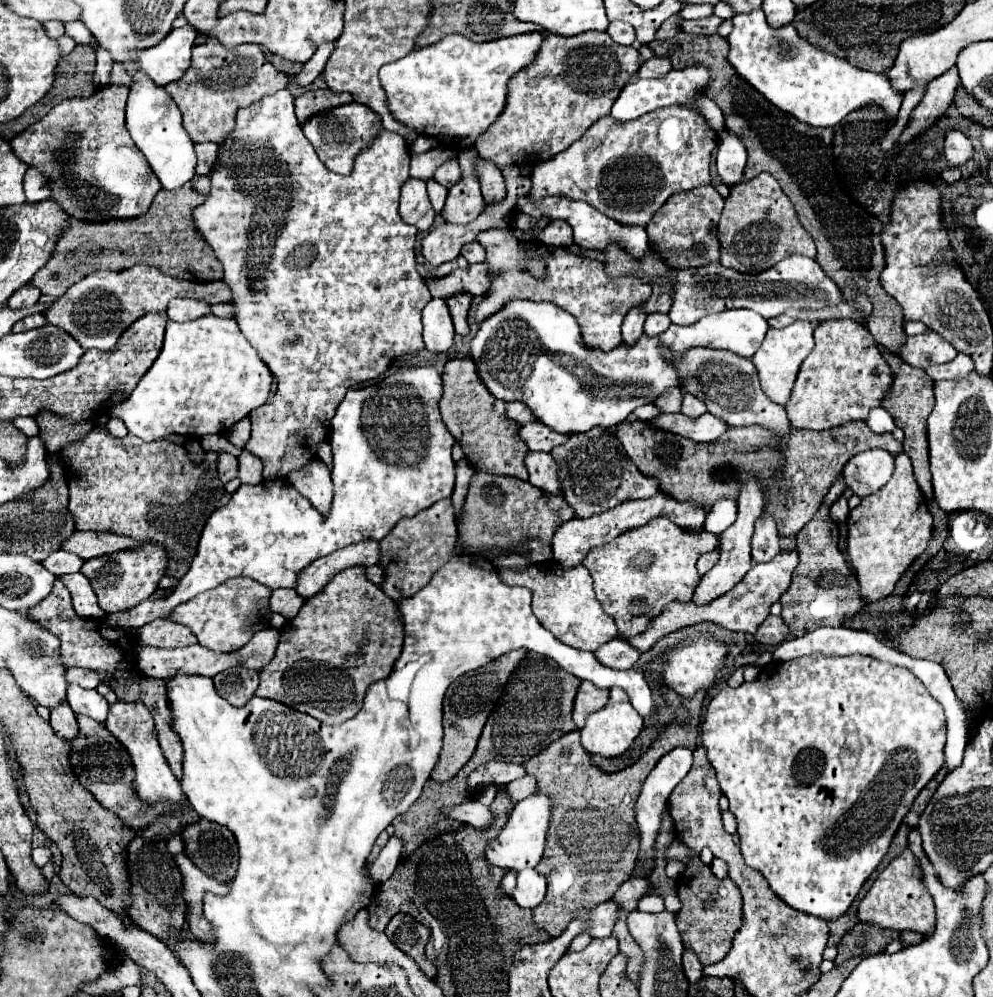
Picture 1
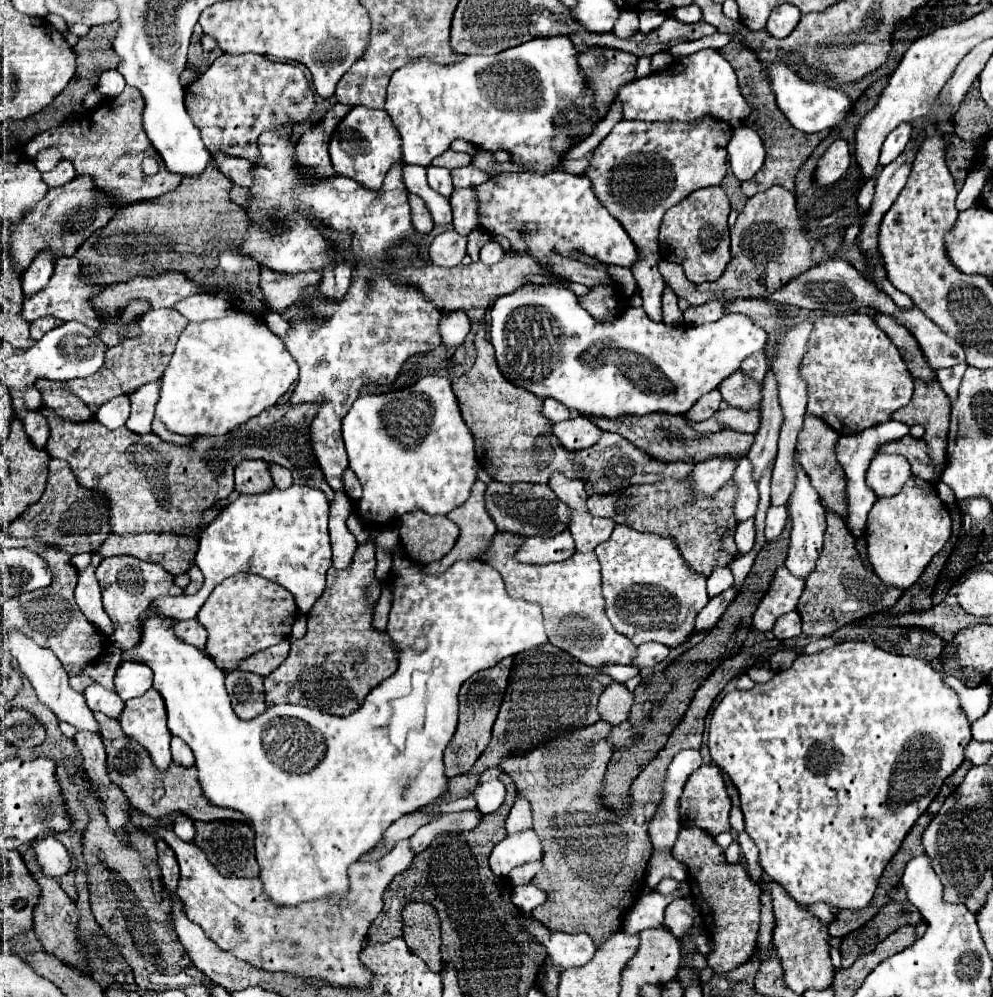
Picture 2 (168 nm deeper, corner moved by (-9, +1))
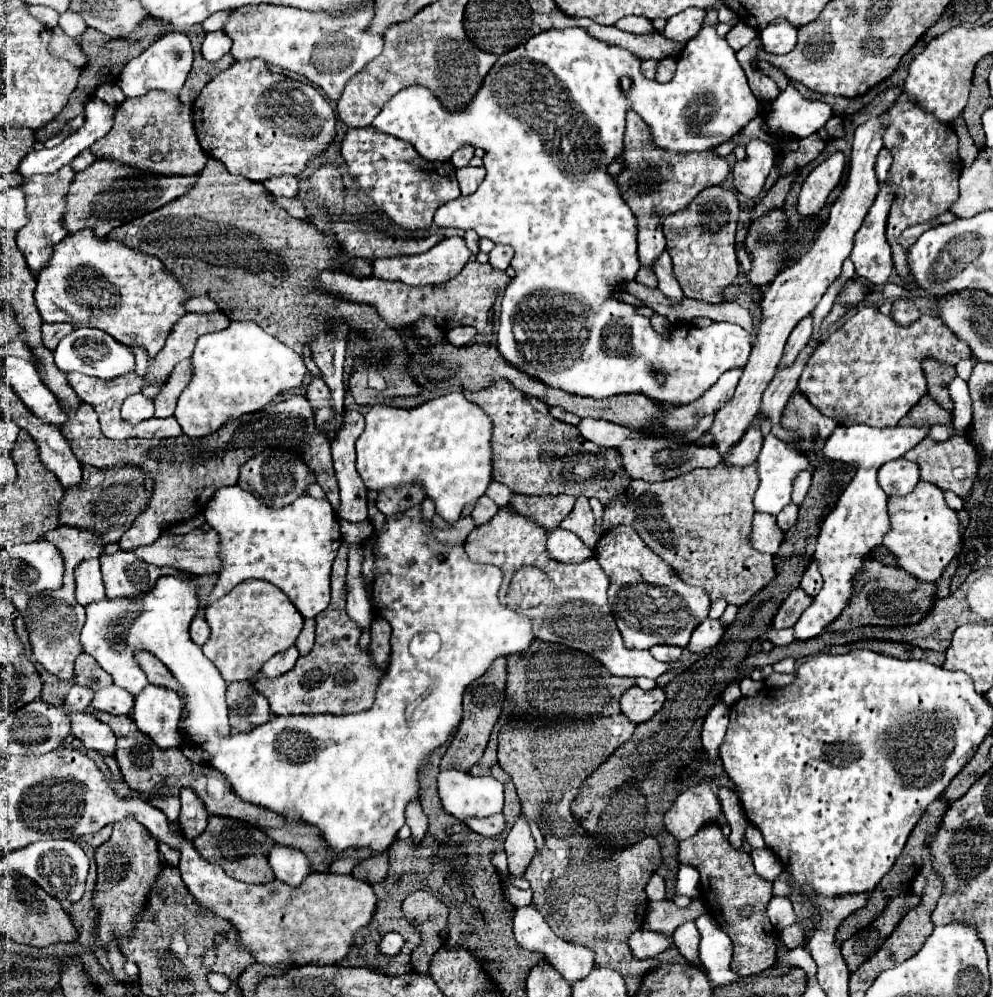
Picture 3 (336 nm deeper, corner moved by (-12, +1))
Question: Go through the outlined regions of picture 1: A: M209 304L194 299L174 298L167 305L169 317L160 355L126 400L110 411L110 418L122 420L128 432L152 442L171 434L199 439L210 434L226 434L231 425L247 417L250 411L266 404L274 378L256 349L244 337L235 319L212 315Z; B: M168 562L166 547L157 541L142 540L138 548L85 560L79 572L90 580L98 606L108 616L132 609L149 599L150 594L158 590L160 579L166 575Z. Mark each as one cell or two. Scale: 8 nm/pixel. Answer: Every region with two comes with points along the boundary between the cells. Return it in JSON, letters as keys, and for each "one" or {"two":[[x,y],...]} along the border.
{"A":{"two":[[210,314],[181,322],[169,320]]},"B":"one"}

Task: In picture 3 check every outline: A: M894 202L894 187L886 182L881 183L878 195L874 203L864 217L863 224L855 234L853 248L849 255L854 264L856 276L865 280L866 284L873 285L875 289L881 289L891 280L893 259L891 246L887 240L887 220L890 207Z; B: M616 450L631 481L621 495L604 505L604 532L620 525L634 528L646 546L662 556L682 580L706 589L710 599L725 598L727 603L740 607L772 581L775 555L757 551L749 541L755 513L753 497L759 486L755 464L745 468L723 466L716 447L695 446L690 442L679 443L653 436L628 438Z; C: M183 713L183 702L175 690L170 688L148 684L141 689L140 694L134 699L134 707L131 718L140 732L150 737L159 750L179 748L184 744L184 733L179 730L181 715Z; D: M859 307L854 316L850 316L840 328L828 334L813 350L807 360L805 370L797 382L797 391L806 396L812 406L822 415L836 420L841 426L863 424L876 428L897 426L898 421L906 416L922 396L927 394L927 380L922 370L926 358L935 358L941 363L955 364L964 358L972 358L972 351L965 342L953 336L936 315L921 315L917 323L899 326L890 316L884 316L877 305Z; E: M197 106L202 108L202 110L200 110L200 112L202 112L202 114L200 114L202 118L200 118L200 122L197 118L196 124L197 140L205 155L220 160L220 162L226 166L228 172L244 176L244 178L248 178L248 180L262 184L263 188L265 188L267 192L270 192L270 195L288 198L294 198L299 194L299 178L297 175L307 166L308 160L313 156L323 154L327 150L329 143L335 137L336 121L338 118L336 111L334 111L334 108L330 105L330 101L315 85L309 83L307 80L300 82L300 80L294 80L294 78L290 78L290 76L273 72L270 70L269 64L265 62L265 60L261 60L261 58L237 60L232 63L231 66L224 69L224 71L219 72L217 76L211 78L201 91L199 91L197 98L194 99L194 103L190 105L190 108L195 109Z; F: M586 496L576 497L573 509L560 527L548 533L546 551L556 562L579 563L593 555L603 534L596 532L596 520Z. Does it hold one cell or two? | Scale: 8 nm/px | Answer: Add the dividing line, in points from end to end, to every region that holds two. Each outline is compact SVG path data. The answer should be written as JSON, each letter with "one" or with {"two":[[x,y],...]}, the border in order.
{"A":"one","B":{"two":[[720,463],[708,468],[696,467],[659,481],[631,479]]},"C":"one","D":"one","E":{"two":[[296,175],[271,175],[258,182]]},"F":{"two":[[559,528],[571,531],[592,551]]}}

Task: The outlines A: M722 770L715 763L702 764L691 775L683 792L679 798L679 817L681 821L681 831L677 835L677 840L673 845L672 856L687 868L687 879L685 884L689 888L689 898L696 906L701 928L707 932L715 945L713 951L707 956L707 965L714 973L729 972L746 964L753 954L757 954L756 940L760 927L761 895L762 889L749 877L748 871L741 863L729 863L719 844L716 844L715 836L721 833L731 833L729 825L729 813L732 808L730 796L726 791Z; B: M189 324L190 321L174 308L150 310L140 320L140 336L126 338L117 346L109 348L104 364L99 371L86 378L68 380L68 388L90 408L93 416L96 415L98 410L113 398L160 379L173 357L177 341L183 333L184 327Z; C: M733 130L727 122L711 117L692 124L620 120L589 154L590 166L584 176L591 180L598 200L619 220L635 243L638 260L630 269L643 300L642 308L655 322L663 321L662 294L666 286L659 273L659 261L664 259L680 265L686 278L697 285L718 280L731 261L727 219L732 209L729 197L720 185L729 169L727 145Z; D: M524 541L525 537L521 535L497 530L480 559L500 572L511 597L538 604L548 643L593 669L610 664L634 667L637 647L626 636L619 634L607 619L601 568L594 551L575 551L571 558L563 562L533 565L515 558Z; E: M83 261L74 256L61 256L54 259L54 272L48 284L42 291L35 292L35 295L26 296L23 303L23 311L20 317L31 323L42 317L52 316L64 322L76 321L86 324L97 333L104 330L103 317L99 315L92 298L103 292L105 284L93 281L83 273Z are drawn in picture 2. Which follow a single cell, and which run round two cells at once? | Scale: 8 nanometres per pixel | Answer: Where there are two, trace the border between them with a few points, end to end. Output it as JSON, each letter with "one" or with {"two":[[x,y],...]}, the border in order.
{"A":{"two":[[682,827],[695,826],[714,837]]},"B":"one","C":{"two":[[719,185],[700,187],[664,212],[657,235],[659,255],[662,258]]},"D":"one","E":"one"}

